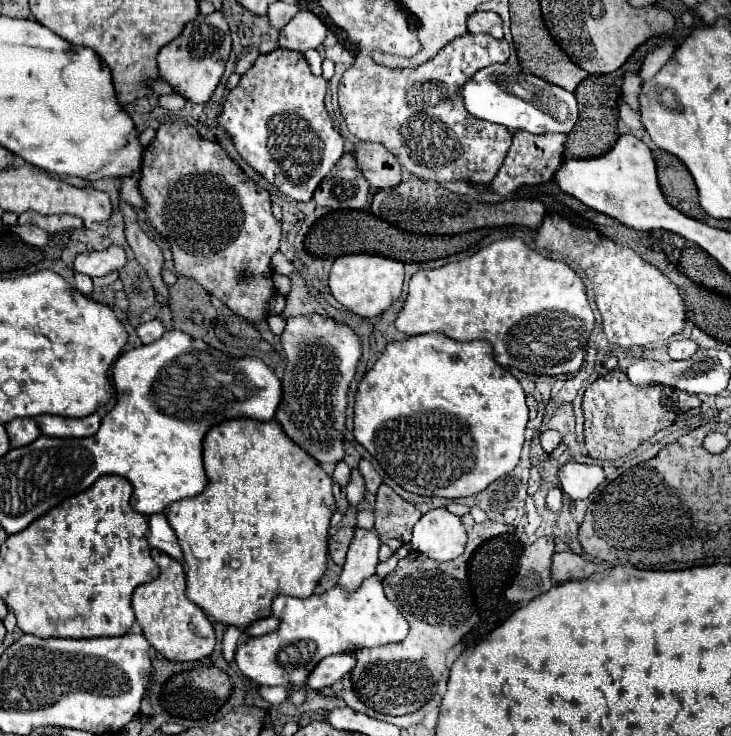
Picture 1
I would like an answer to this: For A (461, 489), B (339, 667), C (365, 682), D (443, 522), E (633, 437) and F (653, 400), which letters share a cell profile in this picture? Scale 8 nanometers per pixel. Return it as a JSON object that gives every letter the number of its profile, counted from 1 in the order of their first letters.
{"A":1,"B":2,"C":3,"D":4,"E":5,"F":5}

